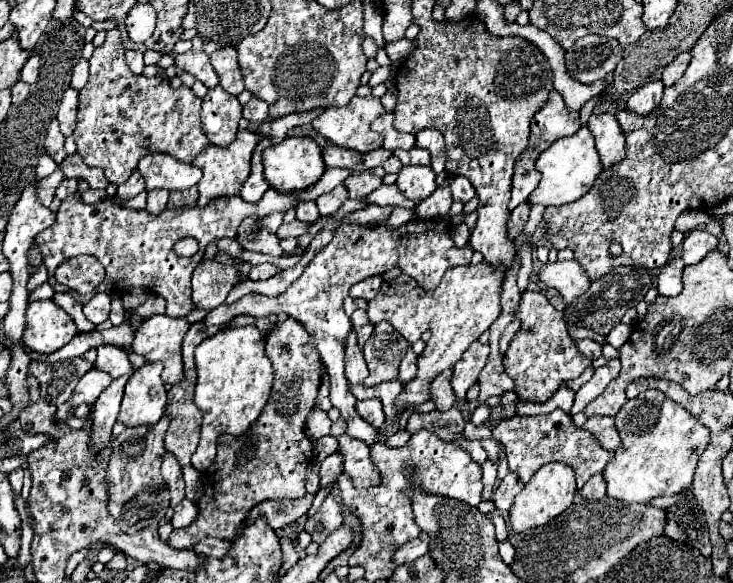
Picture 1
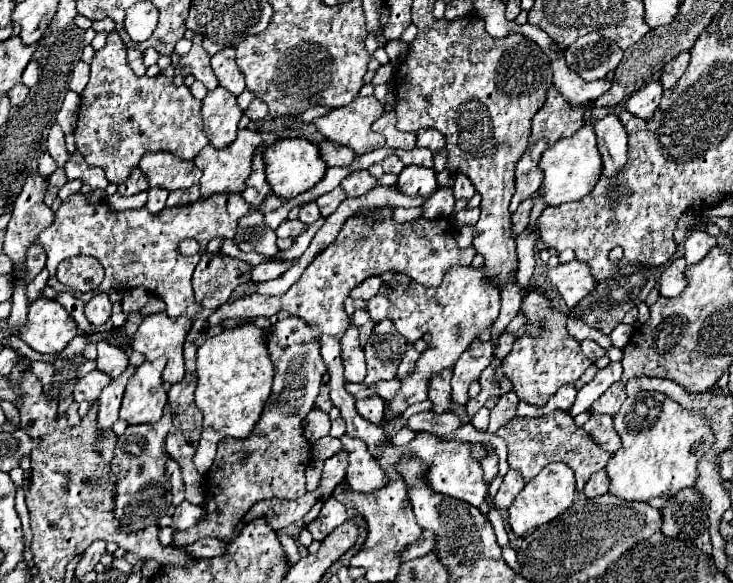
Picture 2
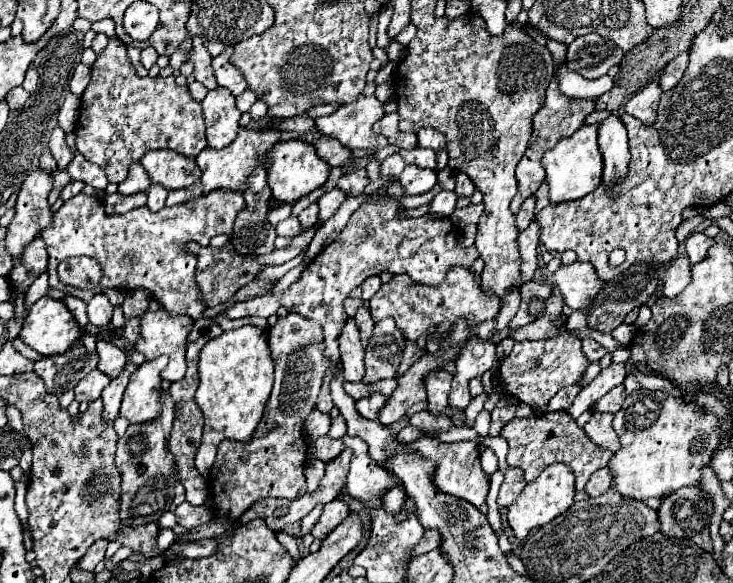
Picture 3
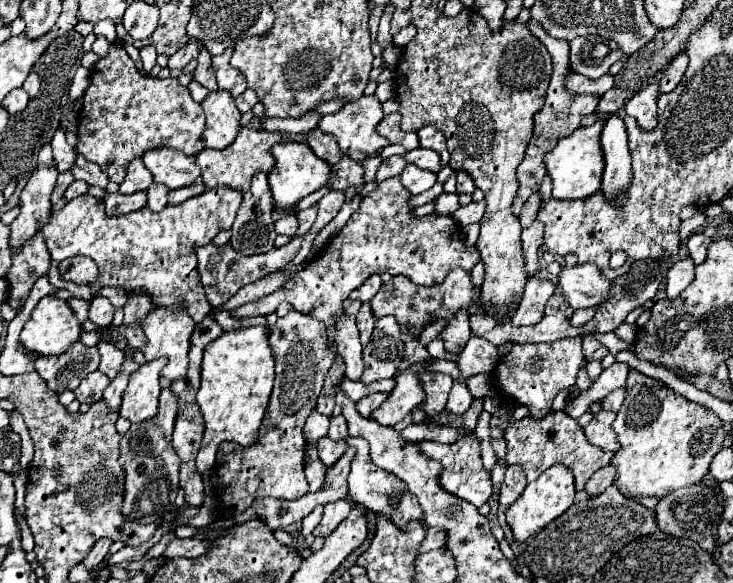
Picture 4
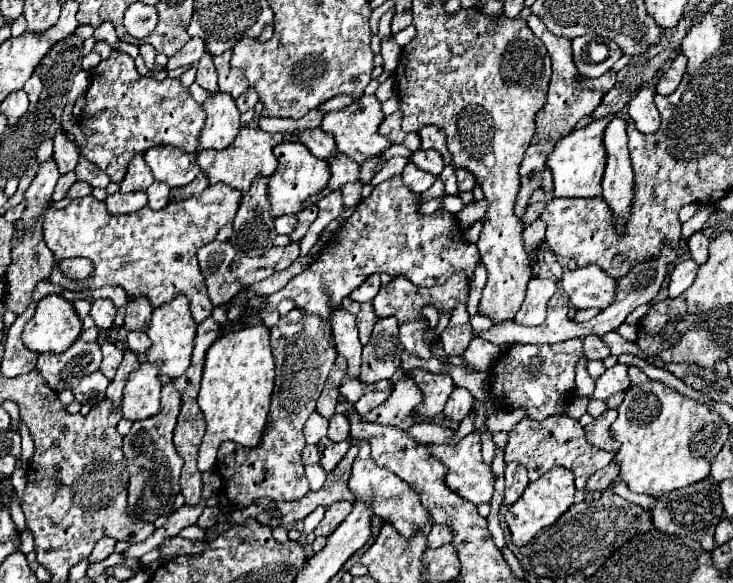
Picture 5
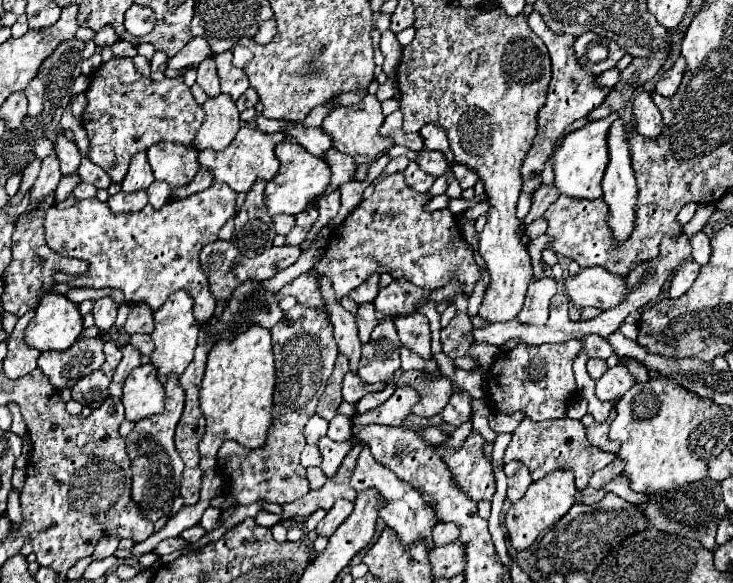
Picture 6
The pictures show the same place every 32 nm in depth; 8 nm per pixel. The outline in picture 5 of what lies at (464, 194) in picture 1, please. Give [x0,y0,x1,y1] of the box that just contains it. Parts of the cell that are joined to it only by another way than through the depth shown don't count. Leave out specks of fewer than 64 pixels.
[454,168,476,192]

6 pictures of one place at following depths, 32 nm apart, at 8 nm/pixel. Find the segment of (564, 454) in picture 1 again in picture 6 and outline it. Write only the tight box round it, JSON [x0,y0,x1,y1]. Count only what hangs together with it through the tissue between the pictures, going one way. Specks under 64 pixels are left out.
[504,416,616,490]

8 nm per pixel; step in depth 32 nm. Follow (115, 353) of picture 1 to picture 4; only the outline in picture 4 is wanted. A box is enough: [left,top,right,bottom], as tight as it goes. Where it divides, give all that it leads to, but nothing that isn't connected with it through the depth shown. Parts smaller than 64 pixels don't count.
[98,342,124,380]

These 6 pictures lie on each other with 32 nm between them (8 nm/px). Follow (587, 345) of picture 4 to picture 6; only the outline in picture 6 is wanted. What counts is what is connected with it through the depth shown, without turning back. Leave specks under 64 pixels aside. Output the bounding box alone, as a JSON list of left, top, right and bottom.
[584,334,612,360]

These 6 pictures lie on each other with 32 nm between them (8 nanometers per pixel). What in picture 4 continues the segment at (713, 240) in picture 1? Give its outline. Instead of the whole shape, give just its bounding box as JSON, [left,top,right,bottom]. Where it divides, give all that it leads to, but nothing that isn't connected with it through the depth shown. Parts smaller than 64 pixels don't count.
[686,232,712,264]

